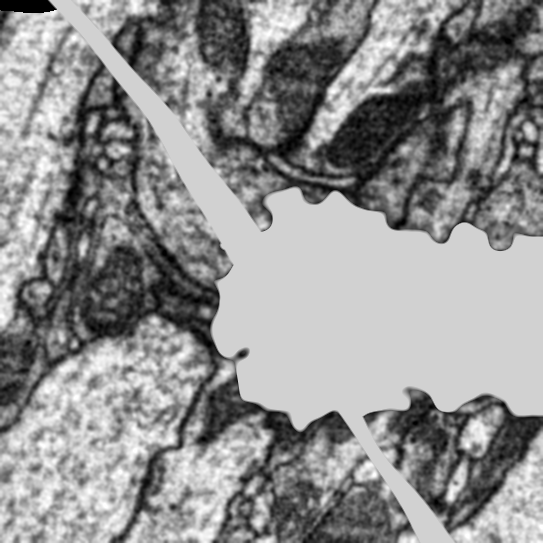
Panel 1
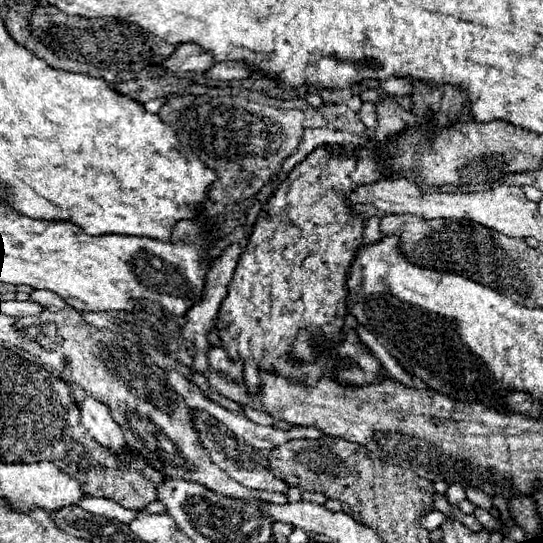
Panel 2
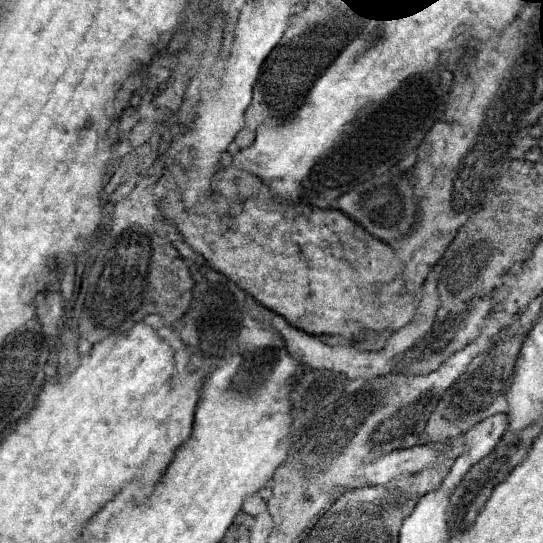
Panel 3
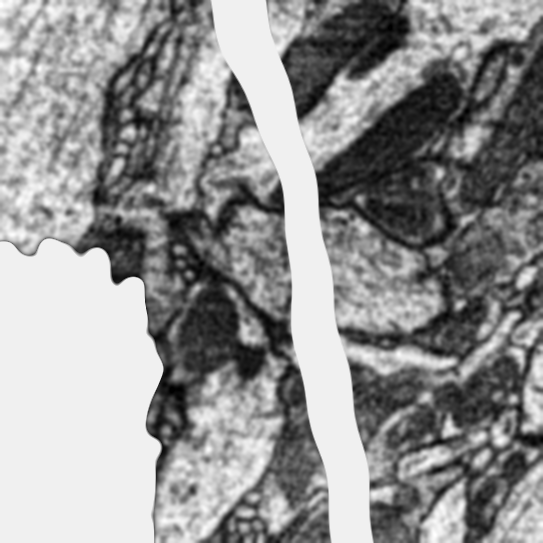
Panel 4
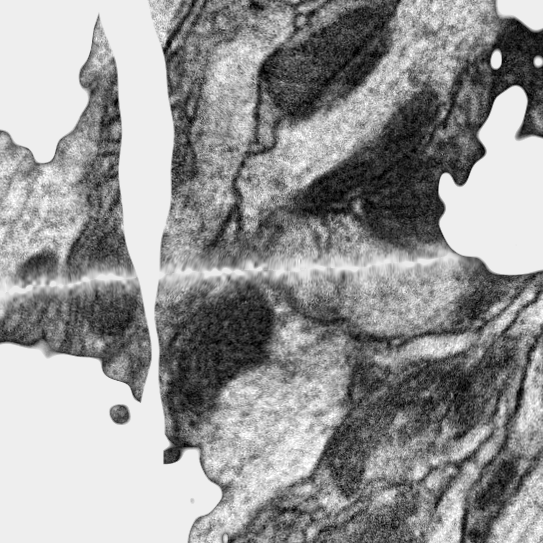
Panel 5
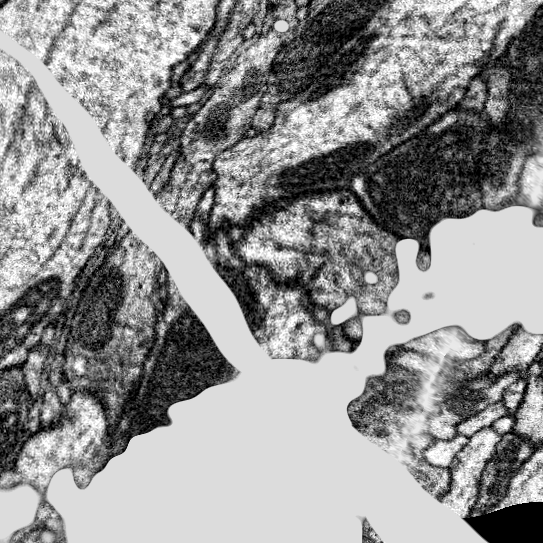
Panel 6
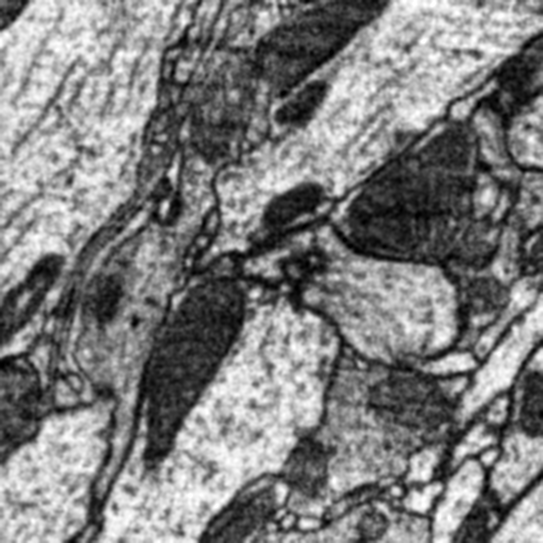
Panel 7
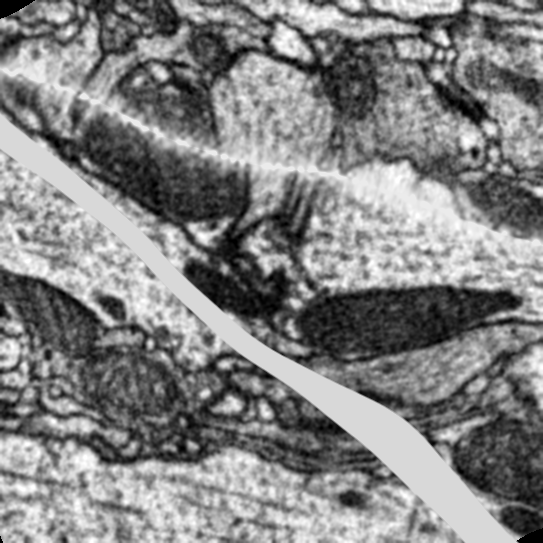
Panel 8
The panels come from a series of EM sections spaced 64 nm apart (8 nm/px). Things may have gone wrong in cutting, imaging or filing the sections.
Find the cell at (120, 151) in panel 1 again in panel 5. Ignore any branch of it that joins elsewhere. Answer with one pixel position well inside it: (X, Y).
(116, 129)

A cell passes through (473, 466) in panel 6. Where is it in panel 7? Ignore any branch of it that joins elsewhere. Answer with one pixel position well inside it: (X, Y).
(462, 493)

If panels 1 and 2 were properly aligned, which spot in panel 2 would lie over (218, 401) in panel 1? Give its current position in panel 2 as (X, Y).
(138, 255)

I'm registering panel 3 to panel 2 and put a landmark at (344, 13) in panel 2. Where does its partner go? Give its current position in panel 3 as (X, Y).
(29, 142)

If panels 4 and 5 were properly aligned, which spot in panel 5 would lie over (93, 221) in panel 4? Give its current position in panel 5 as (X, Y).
(81, 222)

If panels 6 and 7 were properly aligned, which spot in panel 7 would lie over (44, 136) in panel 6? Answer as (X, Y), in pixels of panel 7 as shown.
(51, 118)

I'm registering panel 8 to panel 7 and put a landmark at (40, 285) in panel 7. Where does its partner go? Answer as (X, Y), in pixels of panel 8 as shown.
(341, 496)

